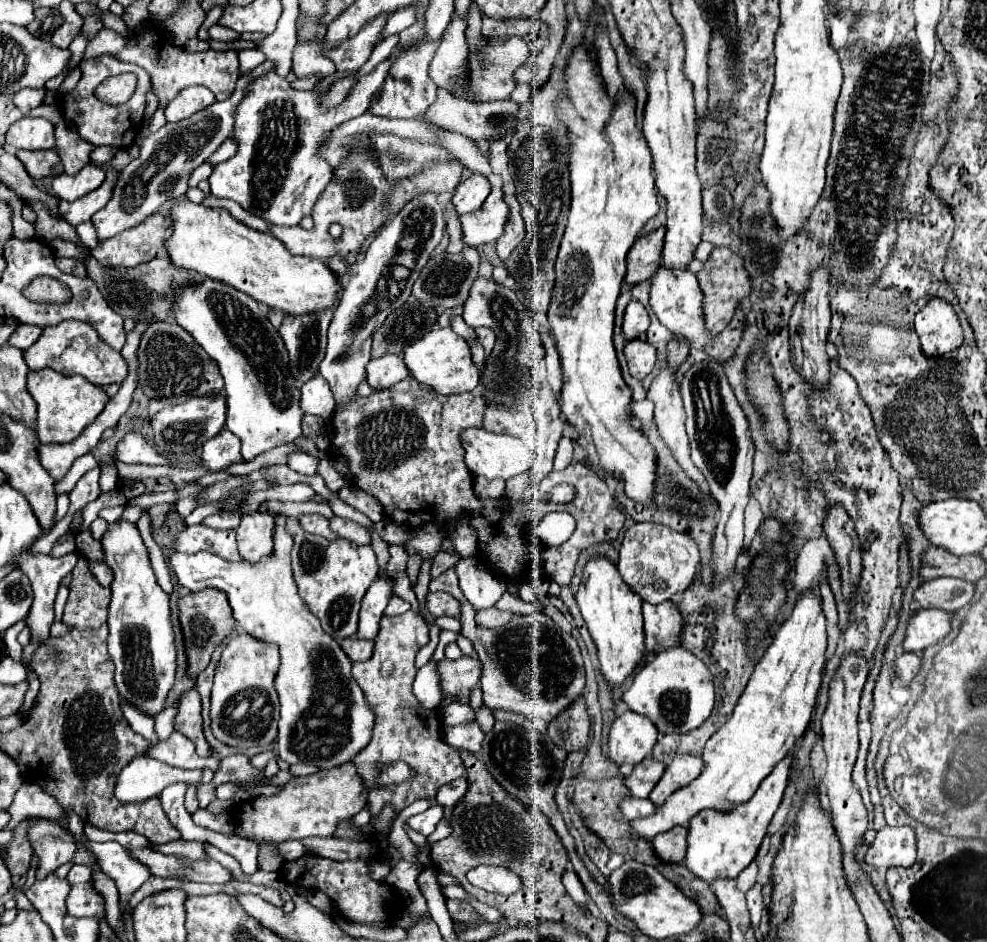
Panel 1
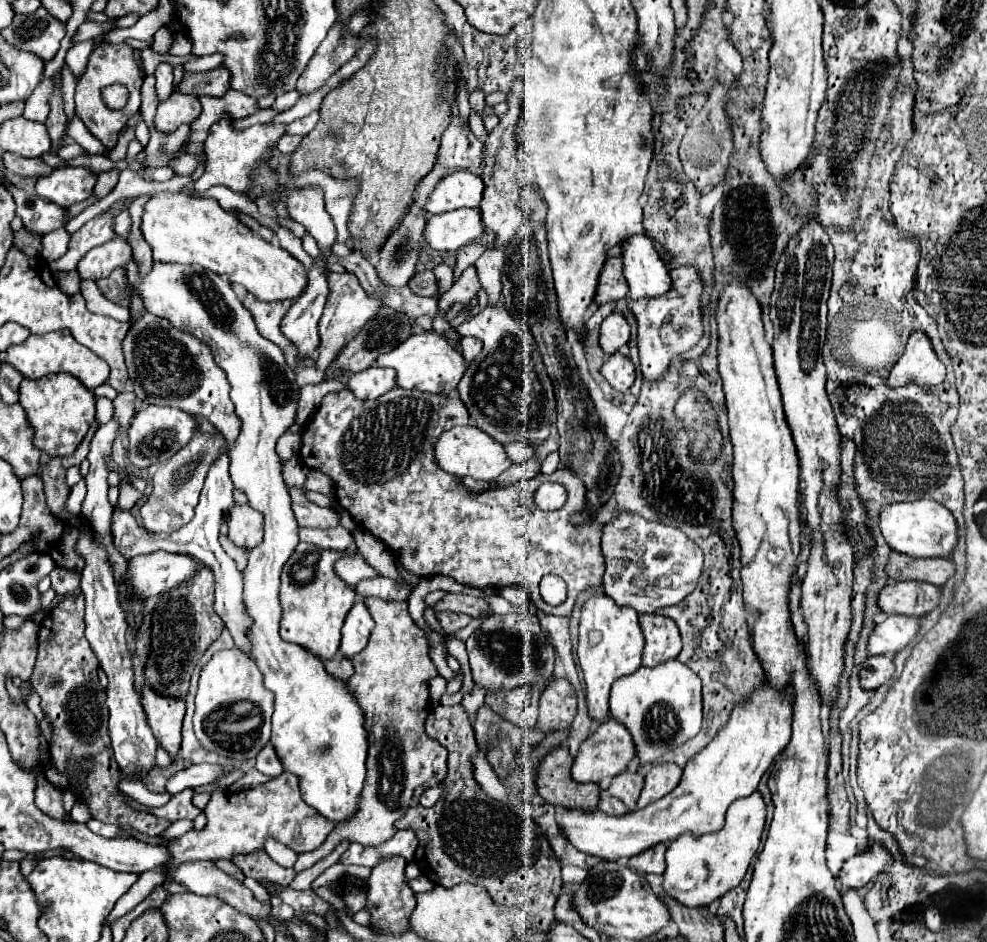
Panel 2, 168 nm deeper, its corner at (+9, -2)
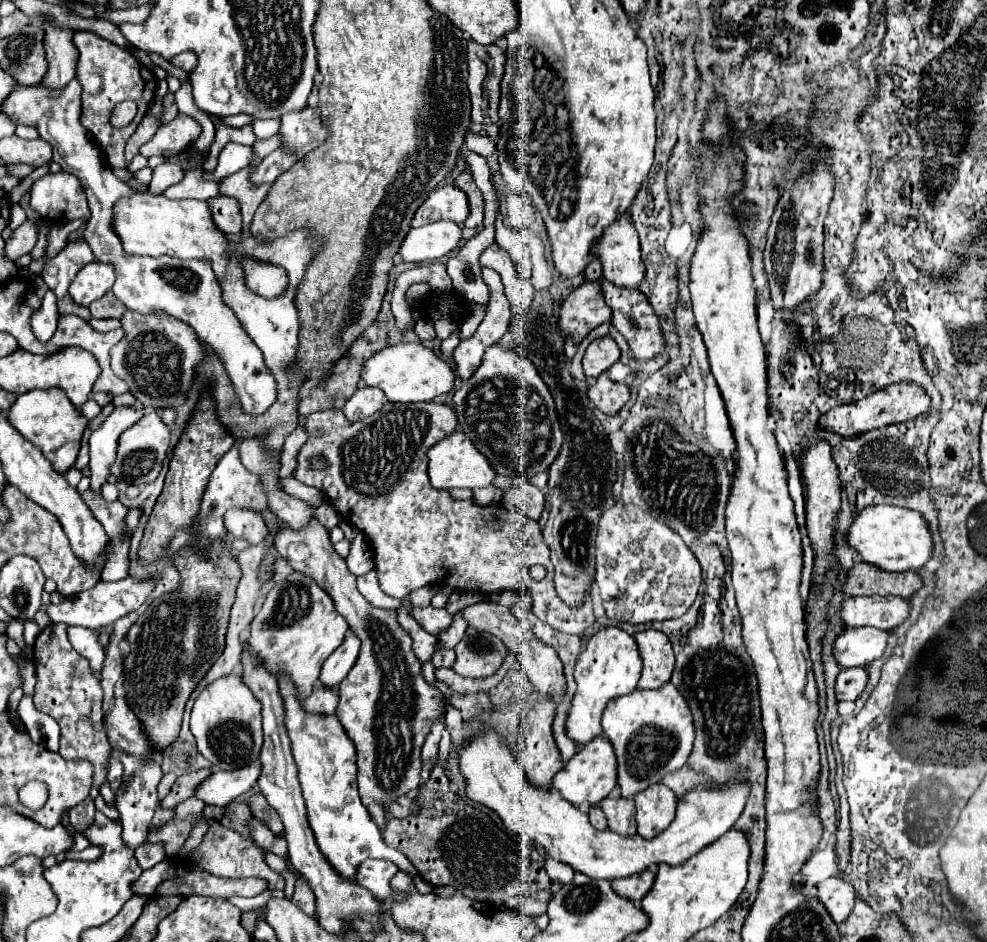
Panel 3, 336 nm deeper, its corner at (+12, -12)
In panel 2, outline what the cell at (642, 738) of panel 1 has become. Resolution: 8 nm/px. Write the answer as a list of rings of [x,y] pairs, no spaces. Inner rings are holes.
[[[609,718],[579,748],[579,754],[575,756],[575,762],[571,768],[571,776],[575,776],[577,782],[601,782],[605,776],[621,774],[627,768],[627,764],[633,760],[635,752],[637,752],[635,742],[629,730],[623,728],[623,724],[619,724],[615,718]]]

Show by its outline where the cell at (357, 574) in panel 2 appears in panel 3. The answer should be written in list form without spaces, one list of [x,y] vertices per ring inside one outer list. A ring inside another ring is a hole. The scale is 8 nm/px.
[[[358,532],[358,536],[352,540],[350,554],[348,554],[346,562],[348,562],[348,568],[354,576],[362,576],[374,568],[372,548],[370,548],[368,538],[362,532]]]

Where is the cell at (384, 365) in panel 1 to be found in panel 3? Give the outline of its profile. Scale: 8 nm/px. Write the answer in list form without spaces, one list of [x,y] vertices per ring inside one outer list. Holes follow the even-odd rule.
[[[360,386],[354,392],[354,396],[344,404],[342,412],[348,420],[356,422],[356,420],[362,420],[362,418],[372,416],[374,412],[378,412],[384,402],[386,402],[386,398],[384,398],[384,392],[380,392],[380,388]]]

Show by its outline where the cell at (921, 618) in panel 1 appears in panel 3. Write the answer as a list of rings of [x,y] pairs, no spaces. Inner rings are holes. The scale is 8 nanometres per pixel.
[[[844,628],[834,640],[834,658],[840,668],[864,666],[880,658],[886,650],[888,632],[878,628]]]

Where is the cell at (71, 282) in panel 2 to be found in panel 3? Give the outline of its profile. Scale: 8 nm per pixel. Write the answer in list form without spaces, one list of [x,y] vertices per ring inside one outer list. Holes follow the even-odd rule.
[[[64,296],[60,302],[58,302],[58,310],[62,316],[66,314],[74,314],[74,316],[80,316],[84,322],[90,322],[90,310],[86,306],[80,306],[76,304],[70,296]]]

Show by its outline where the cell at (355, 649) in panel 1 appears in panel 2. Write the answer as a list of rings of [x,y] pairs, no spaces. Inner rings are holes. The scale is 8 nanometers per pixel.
[[[337,654],[337,656],[329,658],[325,662],[325,666],[327,666],[329,674],[333,674],[333,676],[337,676],[341,680],[347,680],[353,674],[353,662],[351,662],[351,658],[345,658],[343,654]]]

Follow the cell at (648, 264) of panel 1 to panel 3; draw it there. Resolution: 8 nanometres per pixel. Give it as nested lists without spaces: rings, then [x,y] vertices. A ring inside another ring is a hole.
[[[584,282],[562,302],[558,314],[558,328],[564,338],[570,336],[574,344],[580,344],[580,340],[590,330],[608,322],[610,318],[612,310],[604,304],[600,282]]]

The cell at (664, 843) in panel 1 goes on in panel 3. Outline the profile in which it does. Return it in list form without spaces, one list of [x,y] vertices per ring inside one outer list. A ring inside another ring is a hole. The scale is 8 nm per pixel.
[[[640,872],[640,876],[628,876],[628,878],[620,878],[620,880],[612,880],[610,886],[618,896],[624,896],[626,900],[632,902],[640,902],[648,890],[654,884],[654,874],[648,872]]]

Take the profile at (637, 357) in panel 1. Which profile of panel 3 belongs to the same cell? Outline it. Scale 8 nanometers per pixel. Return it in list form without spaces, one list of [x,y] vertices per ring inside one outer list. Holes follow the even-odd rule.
[[[600,374],[596,378],[596,382],[588,388],[588,398],[590,402],[602,410],[604,414],[608,416],[614,416],[618,414],[618,410],[628,402],[630,394],[628,394],[628,388],[622,386],[622,384],[616,384],[608,378],[608,374]]]

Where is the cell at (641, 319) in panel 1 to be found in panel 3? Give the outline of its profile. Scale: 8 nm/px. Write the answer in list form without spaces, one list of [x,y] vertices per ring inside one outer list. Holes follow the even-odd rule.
[[[610,336],[598,338],[594,340],[584,354],[582,366],[584,366],[584,374],[586,378],[596,378],[602,372],[606,372],[616,360],[620,358],[620,348],[616,346],[616,342]]]

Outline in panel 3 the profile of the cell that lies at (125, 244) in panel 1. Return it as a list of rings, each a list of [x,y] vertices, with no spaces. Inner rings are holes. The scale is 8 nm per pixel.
[[[90,262],[70,284],[70,296],[80,306],[90,306],[94,300],[104,296],[114,284],[112,264]]]

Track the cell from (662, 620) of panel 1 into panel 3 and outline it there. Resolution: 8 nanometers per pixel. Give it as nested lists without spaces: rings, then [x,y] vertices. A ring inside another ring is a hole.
[[[656,630],[638,632],[634,638],[644,666],[638,688],[642,690],[660,688],[672,676],[672,668],[674,668],[672,644],[662,632],[656,632]]]

